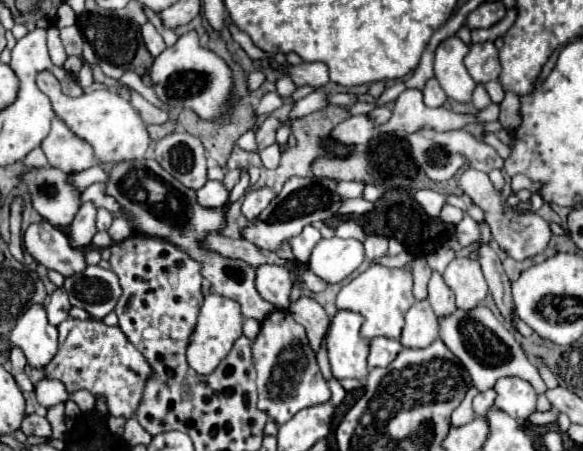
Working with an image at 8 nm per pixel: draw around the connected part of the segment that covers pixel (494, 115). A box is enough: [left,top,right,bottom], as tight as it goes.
[380,89,500,133]

